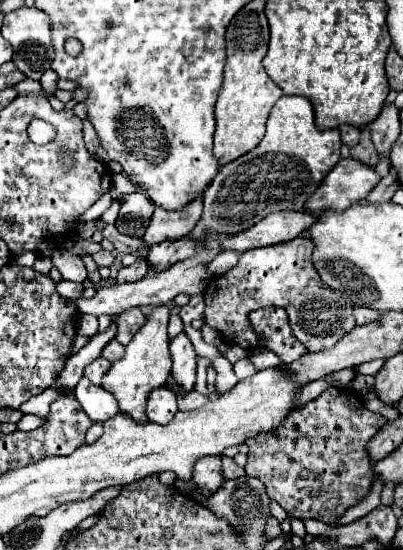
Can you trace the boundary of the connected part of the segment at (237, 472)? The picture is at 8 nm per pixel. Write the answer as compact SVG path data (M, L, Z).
M222 456L222 472L224 472L224 478L230 480L230 478L240 478L244 476L244 468L236 466L236 462L228 456Z

